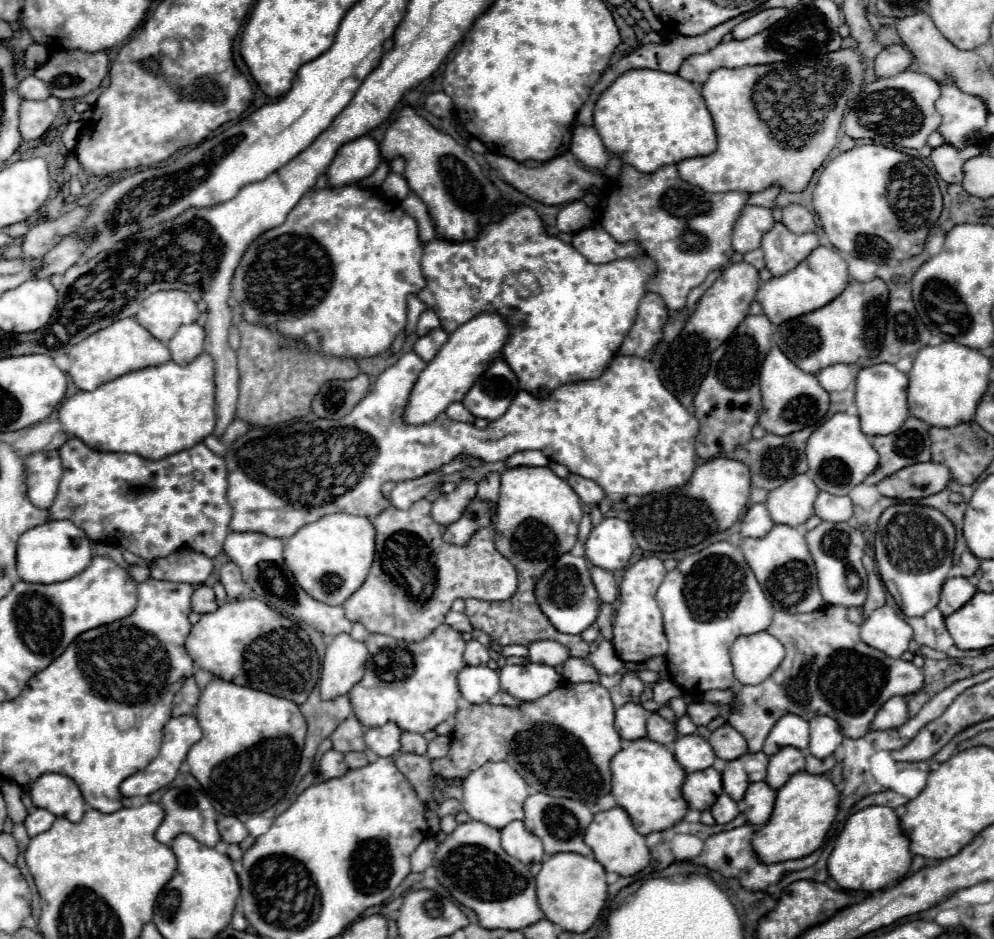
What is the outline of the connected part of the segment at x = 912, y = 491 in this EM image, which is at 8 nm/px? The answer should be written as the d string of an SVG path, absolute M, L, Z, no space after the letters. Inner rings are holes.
M918 462L898 470L878 484L882 496L898 500L918 500L942 492L952 480L950 470L938 462Z

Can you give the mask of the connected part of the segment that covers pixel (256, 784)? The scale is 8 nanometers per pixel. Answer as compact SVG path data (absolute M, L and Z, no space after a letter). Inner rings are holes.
M214 676L202 690L196 720L204 736L190 748L186 762L212 800L240 816L264 812L286 794L298 770L306 736L306 720L292 700Z

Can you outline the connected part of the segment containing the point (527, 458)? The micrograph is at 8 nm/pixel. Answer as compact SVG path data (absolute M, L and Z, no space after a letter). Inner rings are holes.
M524 450L516 452L514 456L508 458L508 466L548 466L550 460L540 452L540 450Z

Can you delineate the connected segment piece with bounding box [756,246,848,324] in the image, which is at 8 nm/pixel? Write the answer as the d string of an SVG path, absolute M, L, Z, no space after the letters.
M818 246L816 250L810 252L806 260L802 260L788 274L762 282L762 286L756 292L756 302L762 306L764 314L772 324L782 324L786 320L798 318L802 314L826 306L846 288L846 284L848 284L848 264L842 258L842 254L832 246Z

